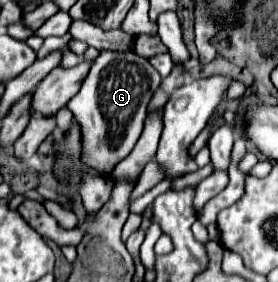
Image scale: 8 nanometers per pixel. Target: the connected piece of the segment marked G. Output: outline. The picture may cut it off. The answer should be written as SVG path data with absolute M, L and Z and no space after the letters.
M100 51L80 91L68 101L68 109L82 129L82 159L88 167L112 175L114 165L134 149L146 119L146 105L160 83L162 77L148 59L142 59L132 51Z

